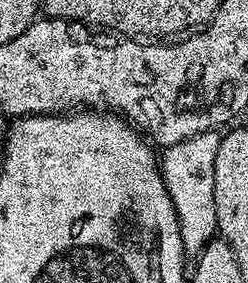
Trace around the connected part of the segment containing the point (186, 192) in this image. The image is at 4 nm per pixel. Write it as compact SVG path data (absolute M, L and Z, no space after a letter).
M214 134L194 135L186 143L179 143L166 152L163 180L167 186L175 212L179 218L179 228L183 230L183 249L188 256L197 257L205 245L216 238L215 198L213 197L213 161L217 139Z

